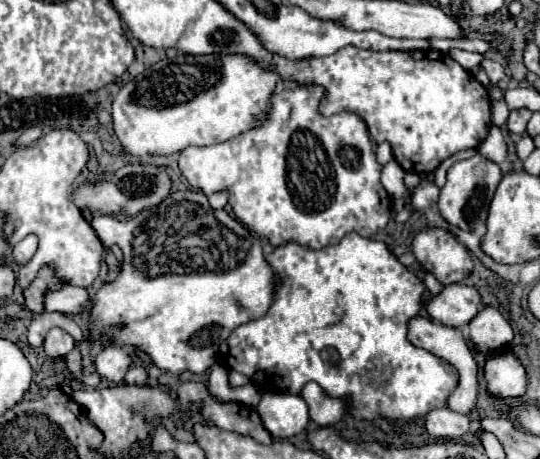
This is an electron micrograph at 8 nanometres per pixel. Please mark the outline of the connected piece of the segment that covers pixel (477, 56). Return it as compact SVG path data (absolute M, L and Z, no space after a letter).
M451 49L449 55L451 55L465 71L471 71L473 67L477 67L477 65L483 61L483 55L481 55L481 53L469 53L469 51L463 51L463 49Z

